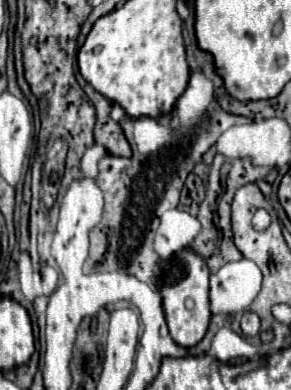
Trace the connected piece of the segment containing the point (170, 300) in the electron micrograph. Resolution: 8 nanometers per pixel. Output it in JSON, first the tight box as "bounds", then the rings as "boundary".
{"bounds":[157,249,211,347],"boundary":[[[183,249],[157,265],[157,289],[163,297],[163,309],[173,341],[181,347],[197,345],[207,333],[211,311],[209,302],[210,271],[207,263],[191,249]]]}

